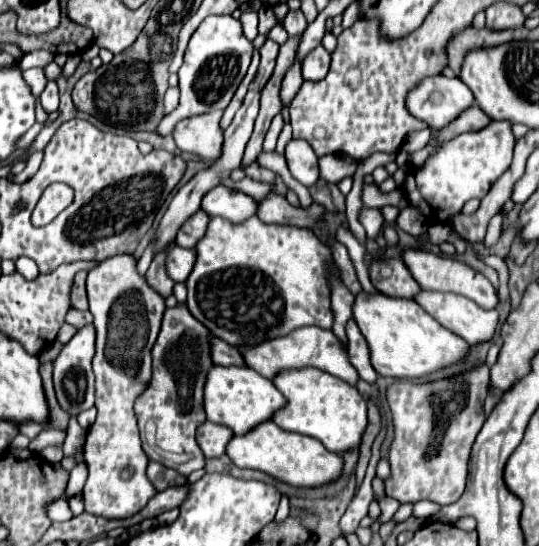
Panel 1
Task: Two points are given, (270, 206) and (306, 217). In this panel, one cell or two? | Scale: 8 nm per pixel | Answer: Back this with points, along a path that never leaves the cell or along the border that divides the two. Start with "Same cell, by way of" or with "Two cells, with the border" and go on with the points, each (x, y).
Same cell, by way of (288, 212)

